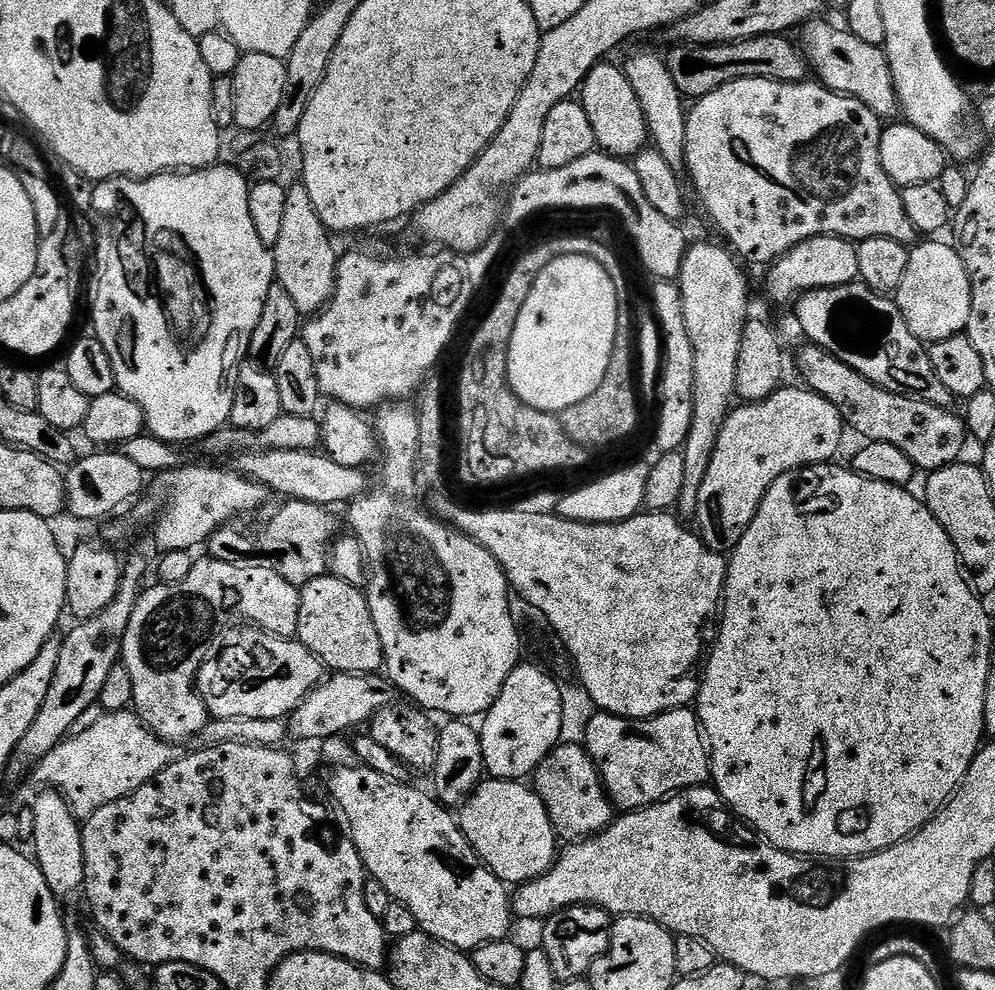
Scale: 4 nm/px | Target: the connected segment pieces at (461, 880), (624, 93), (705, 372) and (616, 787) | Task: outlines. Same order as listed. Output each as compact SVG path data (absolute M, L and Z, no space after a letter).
M363 766L336 768L332 773L328 788L348 823L347 835L360 852L365 873L380 882L395 903L408 907L419 931L461 950L481 948L492 940L503 940L511 933L508 931L512 928L514 913L509 889L482 863L479 854L464 837L457 817L435 795L427 796L411 788L408 782L382 778L382 774Z
M612 62L598 63L588 71L578 93L578 100L584 105L590 126L594 126L594 138L599 151L610 156L635 158L639 152L644 151L650 140L647 120L625 69L619 63L608 63Z
M696 244L693 248L691 245L684 253L678 277L686 330L690 330L690 342L694 346L694 418L682 449L686 467L678 505L679 515L684 518L695 517L698 490L702 490L706 470L710 470L714 458L714 446L718 446L718 434L737 399L738 354L742 350L744 327L750 319L748 280L740 269L741 261L724 248L716 244Z
M691 707L675 708L645 720L631 720L625 716L615 716L609 712L597 711L596 717L584 732L583 747L594 762L598 774L608 791L613 805L620 810L639 810L659 804L688 788L699 788L709 783L712 774L712 761L706 737L700 727L700 719Z

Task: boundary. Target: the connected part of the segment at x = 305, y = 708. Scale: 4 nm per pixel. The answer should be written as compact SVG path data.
M350 672L329 675L317 684L313 692L287 717L291 739L324 741L331 736L343 736L359 724L367 725L378 710L397 703L398 693L392 681L384 674L357 676Z

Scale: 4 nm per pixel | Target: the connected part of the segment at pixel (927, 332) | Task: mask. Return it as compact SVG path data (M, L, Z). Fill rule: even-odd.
M936 238L925 240L925 244L917 243L909 251L906 274L902 274L902 286L898 286L894 299L902 318L906 318L906 326L910 326L910 334L931 346L967 329L972 287L966 266L953 245L939 244Z

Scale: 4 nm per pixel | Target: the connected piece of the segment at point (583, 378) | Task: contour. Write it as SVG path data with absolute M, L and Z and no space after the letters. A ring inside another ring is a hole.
M585 256L554 258L554 262L550 262L550 266L546 266L546 270L542 270L542 274L538 274L538 282L534 282L534 290L530 290L530 298L526 298L526 306L522 306L522 314L518 314L518 326L514 326L514 338L510 338L506 357L509 386L512 387L519 400L526 402L526 406L534 406L534 410L553 414L562 413L567 407L573 406L573 401L580 400L581 397L587 396L593 388L596 388L597 381L600 381L600 377L604 374L605 365L612 357L612 351L616 345L616 331L621 322L621 301L610 274L602 265L594 262L594 258L586 258Z

